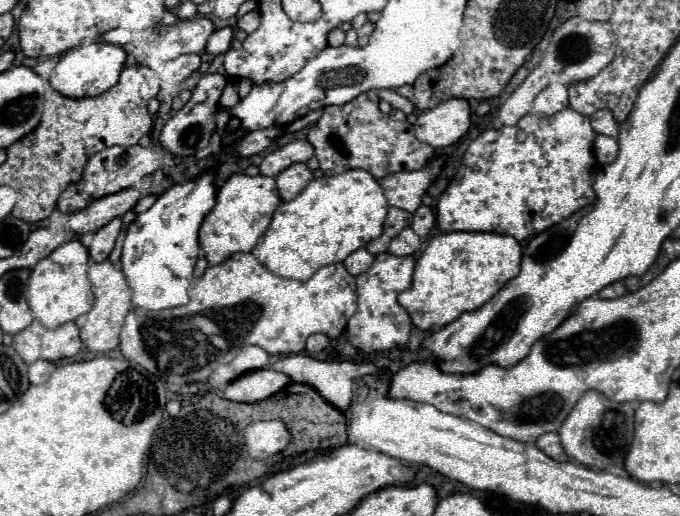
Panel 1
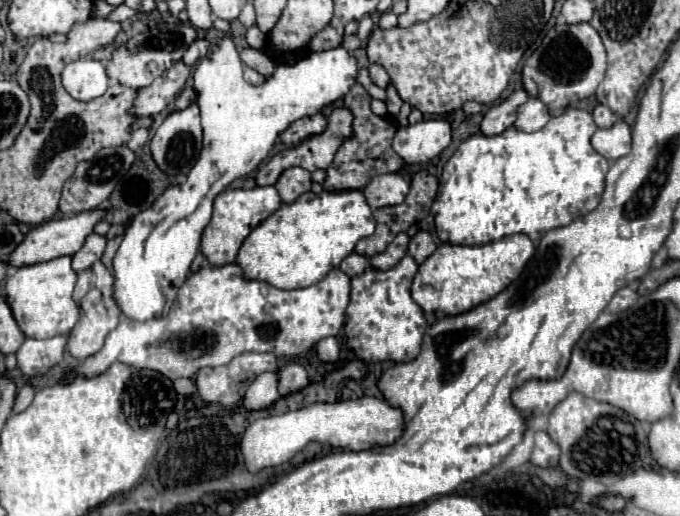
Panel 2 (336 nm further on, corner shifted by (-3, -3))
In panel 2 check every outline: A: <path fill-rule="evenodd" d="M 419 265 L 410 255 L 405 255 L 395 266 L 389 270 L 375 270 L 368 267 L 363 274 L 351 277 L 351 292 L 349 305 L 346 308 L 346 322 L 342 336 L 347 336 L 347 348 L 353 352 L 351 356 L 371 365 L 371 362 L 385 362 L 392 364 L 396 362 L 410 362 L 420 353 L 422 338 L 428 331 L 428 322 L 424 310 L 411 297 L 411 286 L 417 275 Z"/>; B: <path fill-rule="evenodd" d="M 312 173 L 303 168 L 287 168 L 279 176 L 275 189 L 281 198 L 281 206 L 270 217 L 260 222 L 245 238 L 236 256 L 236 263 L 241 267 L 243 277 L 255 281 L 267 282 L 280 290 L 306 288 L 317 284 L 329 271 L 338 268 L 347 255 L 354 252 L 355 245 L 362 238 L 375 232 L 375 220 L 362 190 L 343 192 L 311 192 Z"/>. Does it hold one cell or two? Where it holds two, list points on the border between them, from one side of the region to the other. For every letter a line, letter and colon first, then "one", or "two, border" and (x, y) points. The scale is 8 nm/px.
A: one
B: two, border (310, 191), (301, 193), (292, 202), (282, 203)

